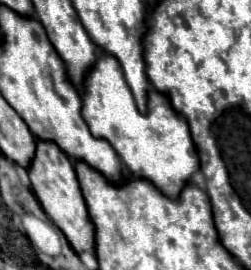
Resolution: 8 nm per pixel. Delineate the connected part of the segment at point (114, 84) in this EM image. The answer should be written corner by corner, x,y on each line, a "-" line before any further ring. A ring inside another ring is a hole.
101,55
87,75
83,91
83,117
97,139
111,143
135,179
153,183
169,199
177,199
183,187
191,183
191,177
199,171
199,155
185,119
175,115
167,97
159,95
159,91
149,93
149,111
147,115
141,115
119,63
109,55

